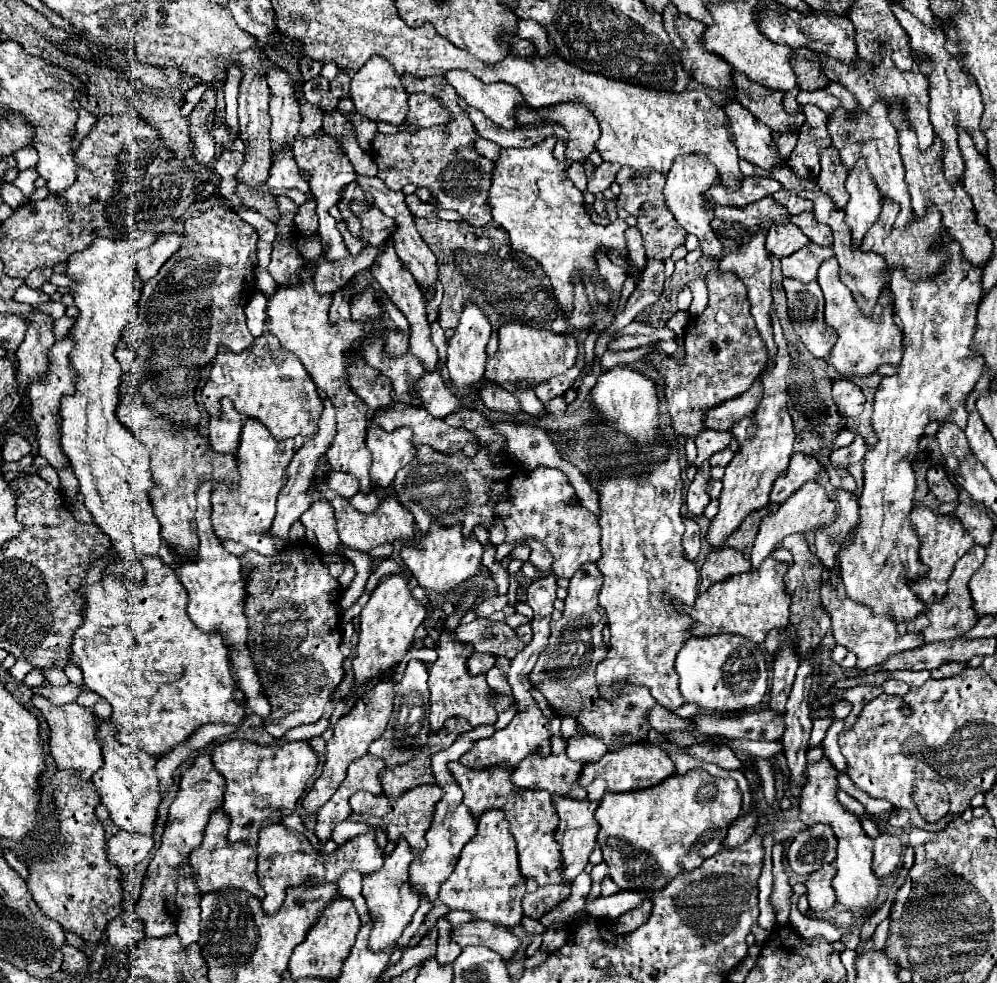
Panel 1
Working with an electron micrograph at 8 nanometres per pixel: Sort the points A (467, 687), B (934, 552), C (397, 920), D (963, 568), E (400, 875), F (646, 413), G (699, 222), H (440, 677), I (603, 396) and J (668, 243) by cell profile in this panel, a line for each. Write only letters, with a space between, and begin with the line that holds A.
A H
B
C E
D
F I
G
J

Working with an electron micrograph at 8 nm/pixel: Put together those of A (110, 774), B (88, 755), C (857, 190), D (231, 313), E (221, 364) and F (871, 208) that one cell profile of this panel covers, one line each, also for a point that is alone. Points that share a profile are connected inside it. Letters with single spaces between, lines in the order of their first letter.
A
B
C F
D
E

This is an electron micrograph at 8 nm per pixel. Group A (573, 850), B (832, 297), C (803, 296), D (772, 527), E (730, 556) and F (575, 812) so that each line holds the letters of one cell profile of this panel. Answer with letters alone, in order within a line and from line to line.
A F
B
C
D
E

